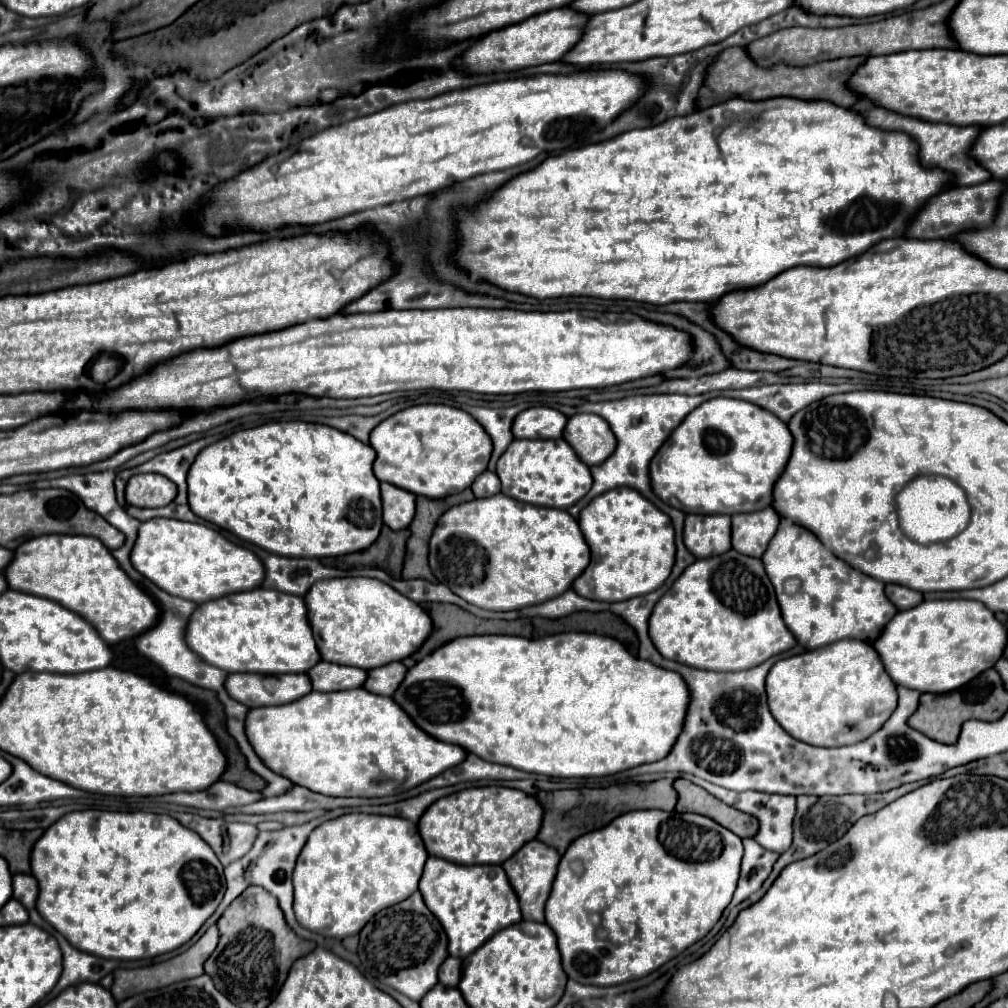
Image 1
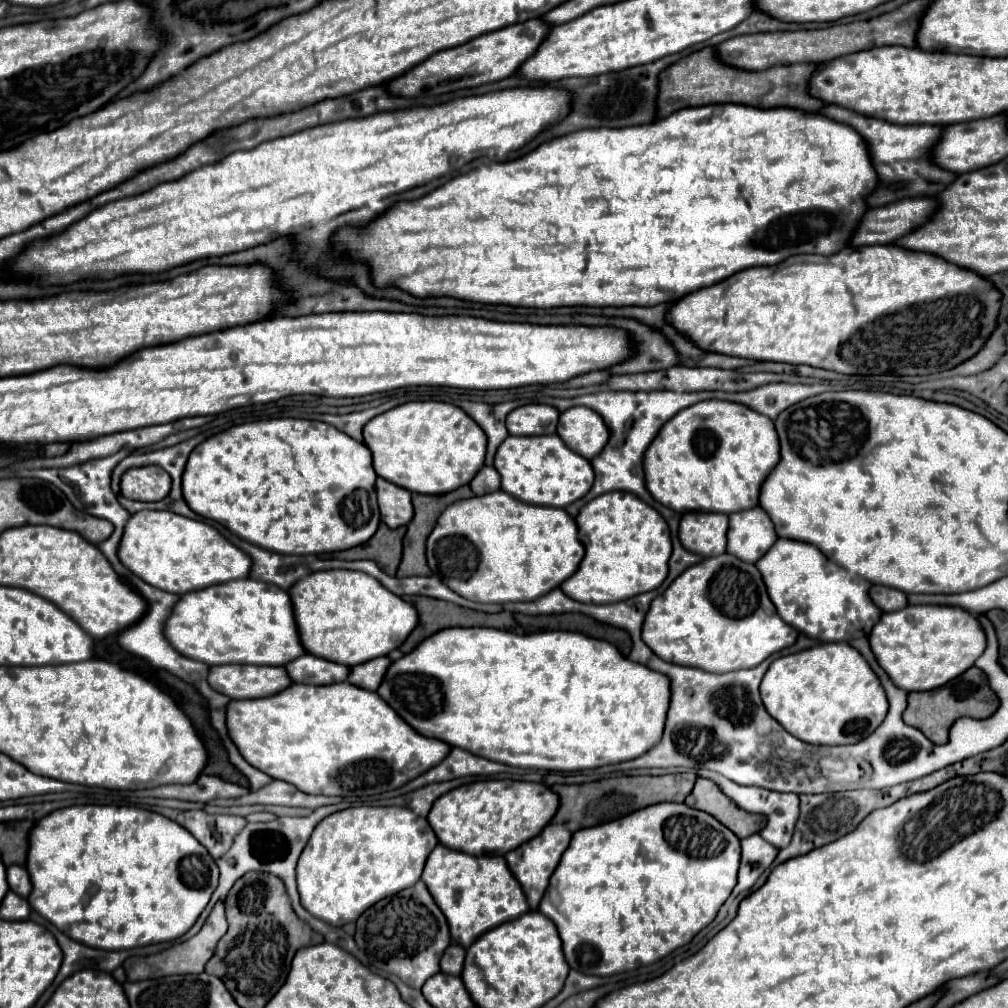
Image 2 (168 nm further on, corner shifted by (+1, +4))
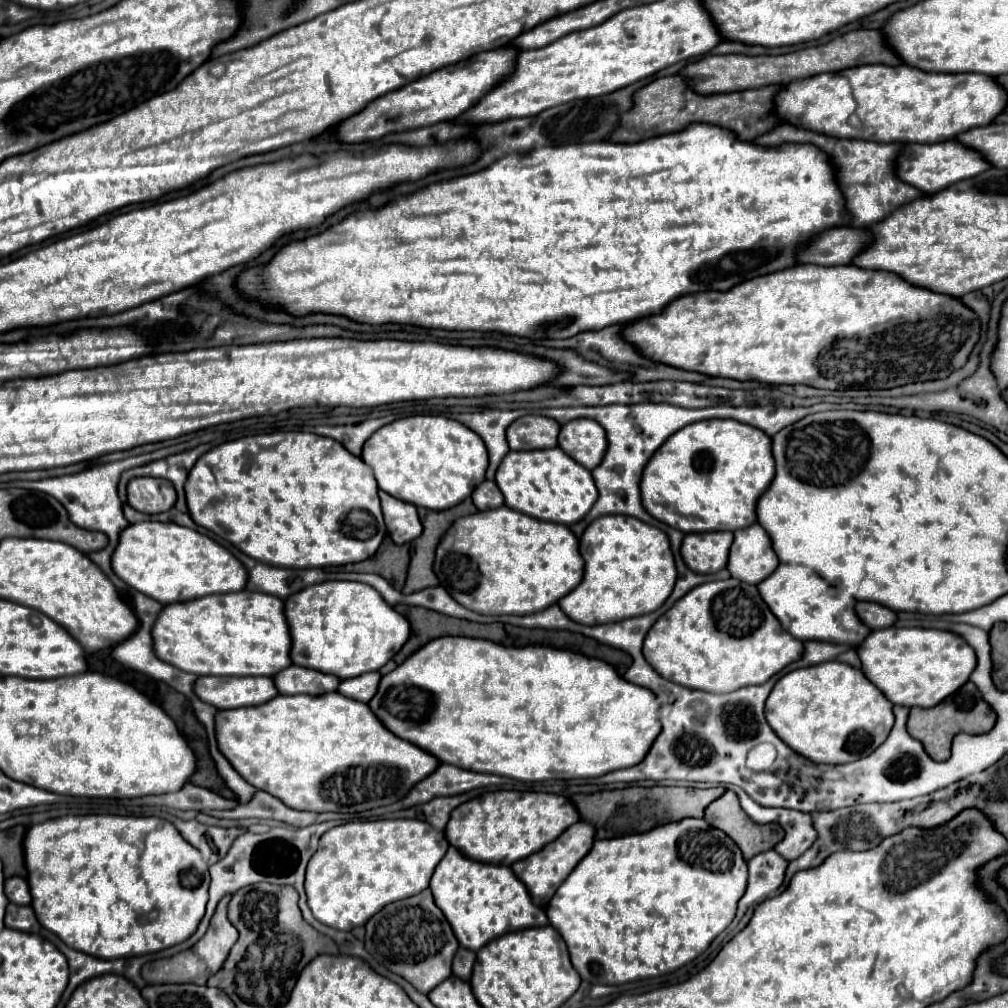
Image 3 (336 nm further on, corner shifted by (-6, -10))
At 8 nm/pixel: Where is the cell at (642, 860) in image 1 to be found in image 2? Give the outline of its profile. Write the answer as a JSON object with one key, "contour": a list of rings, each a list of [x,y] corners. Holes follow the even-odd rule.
{"contour":[[[662,802],[662,804],[654,804],[654,806],[648,806],[648,808],[636,810],[636,812],[628,814],[620,820],[612,820],[608,824],[600,824],[600,826],[592,826],[592,828],[584,828],[584,830],[574,832],[572,840],[570,840],[570,846],[562,854],[562,860],[560,860],[556,872],[550,878],[550,886],[544,894],[538,910],[556,924],[558,934],[562,938],[564,958],[566,958],[570,968],[574,968],[578,972],[584,972],[584,974],[592,974],[592,976],[612,976],[612,974],[630,972],[630,970],[636,970],[640,966],[658,962],[664,956],[668,956],[670,952],[674,952],[676,948],[688,944],[702,928],[706,928],[716,918],[720,906],[728,900],[732,888],[736,886],[738,866],[740,866],[740,838],[732,830],[728,830],[714,816],[710,816],[706,812],[700,812],[696,808],[690,808],[686,804]]]}

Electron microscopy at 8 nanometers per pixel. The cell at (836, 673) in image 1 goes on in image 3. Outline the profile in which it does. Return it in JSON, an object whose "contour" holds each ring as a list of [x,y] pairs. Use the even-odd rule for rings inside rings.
{"contour":[[[823,662],[785,674],[771,690],[765,718],[773,732],[797,754],[815,764],[847,764],[869,756],[893,726],[893,704],[861,674],[843,662]]]}

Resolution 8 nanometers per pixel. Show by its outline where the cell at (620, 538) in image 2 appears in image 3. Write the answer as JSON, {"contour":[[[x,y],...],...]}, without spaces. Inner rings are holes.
{"contour":[[[603,516],[587,526],[579,552],[585,560],[581,584],[561,598],[559,608],[579,624],[607,624],[655,612],[671,594],[677,578],[669,538],[655,526],[631,516]]]}

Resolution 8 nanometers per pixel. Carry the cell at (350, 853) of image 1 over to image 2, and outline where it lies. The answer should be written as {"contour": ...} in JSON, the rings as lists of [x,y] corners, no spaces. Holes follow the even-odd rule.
{"contour":[[[358,806],[346,808],[342,812],[334,812],[324,818],[312,832],[300,860],[298,860],[298,892],[304,908],[332,926],[344,926],[354,922],[364,908],[376,904],[376,900],[384,900],[384,896],[392,896],[404,888],[410,888],[420,880],[428,854],[438,844],[436,834],[432,832],[426,818],[416,816],[410,808],[402,806]]]}

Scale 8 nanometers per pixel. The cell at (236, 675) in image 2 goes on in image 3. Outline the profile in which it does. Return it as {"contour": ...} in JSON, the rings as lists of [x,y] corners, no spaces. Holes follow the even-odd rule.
{"contour":[[[199,676],[193,690],[203,702],[215,706],[217,710],[257,706],[277,694],[273,680],[267,676]]]}

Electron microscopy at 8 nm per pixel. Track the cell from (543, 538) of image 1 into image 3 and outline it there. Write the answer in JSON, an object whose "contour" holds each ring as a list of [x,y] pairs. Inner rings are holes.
{"contour":[[[507,506],[455,520],[435,556],[435,574],[441,586],[461,606],[491,616],[533,614],[557,604],[581,582],[583,566],[579,540],[567,526],[543,522]]]}

